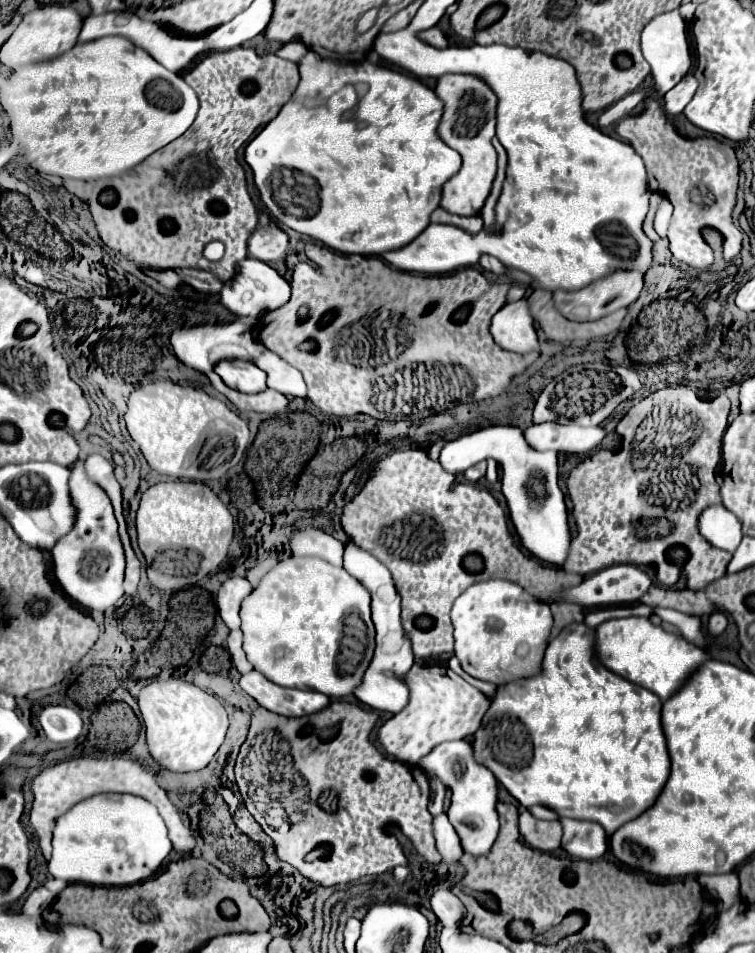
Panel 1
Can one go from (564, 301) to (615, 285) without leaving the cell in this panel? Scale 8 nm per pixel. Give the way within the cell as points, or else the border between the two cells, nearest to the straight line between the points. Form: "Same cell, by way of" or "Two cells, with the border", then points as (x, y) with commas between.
Same cell, by way of (591, 299)

